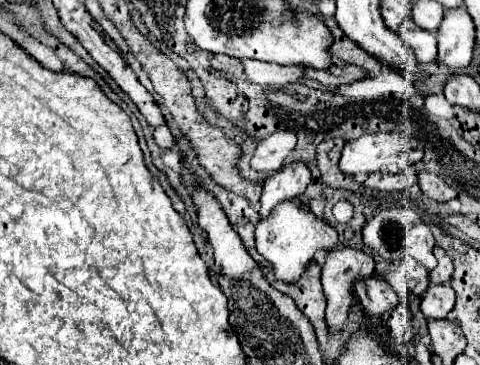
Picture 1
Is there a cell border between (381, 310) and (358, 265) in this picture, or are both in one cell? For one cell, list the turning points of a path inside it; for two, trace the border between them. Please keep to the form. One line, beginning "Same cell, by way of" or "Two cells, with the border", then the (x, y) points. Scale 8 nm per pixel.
Two cells, with the border (355, 293), (354, 282), (356, 281), (356, 278), (361, 277), (361, 279), (368, 279), (375, 271)

